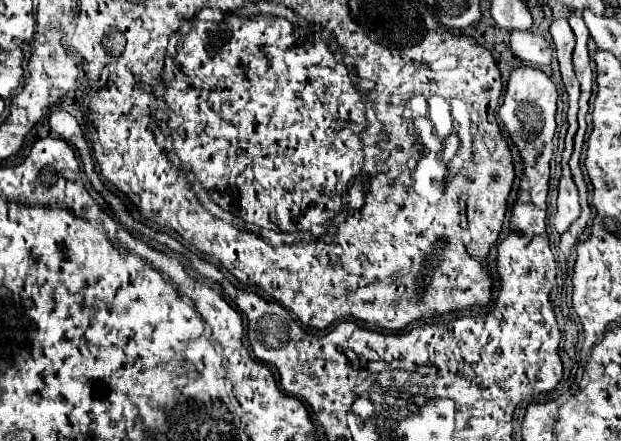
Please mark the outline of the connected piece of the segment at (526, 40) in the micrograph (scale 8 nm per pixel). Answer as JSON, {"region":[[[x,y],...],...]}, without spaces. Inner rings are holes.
{"region":[[[511,32],[511,50],[519,56],[525,64],[535,68],[549,68],[551,64],[551,46],[549,42],[535,32]]]}

